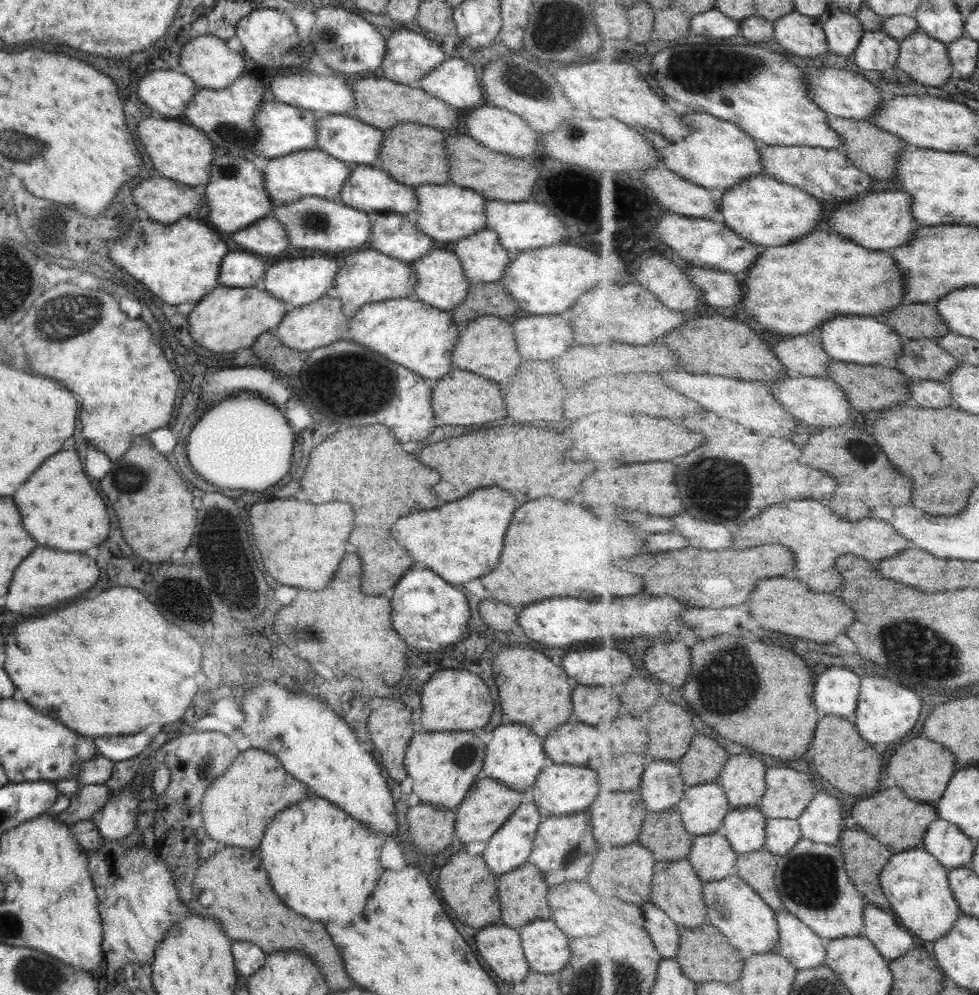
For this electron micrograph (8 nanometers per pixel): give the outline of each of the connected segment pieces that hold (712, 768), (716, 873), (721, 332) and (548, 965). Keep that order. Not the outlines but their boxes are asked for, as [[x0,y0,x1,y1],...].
[[678,736,729,787],[690,832,738,881],[658,314,790,382],[519,920,569,972]]

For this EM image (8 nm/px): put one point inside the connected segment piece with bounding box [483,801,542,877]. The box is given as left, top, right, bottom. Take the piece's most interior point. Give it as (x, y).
(508, 847)

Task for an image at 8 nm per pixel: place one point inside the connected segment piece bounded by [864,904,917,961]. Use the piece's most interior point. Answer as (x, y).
(888, 935)

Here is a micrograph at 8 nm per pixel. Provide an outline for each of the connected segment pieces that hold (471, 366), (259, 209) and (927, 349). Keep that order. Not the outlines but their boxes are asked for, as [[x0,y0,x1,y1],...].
[[451,315,523,385],[203,154,273,234],[896,339,958,383]]

